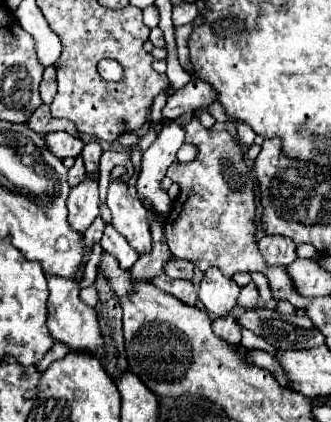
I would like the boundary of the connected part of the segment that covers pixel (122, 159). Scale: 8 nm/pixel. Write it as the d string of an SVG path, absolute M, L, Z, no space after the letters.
M105 151L101 155L99 165L99 197L103 197L103 201L105 201L107 197L111 170L117 165L125 165L126 169L129 170L132 175L134 168L131 162L131 152L129 155L129 152Z

